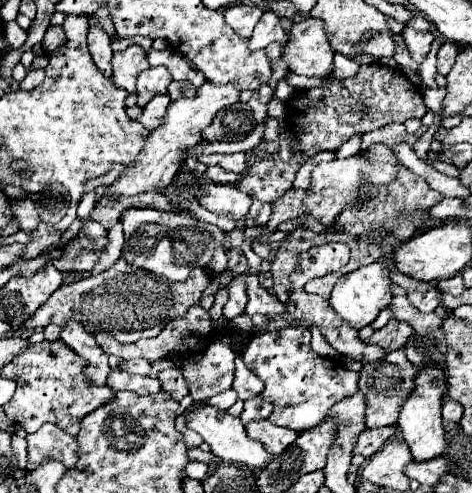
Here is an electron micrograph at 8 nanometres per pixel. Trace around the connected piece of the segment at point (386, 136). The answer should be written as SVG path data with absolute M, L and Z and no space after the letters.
M388 125L388 127L382 127L382 129L376 129L372 133L366 133L362 135L362 143L360 143L360 153L366 153L366 149L374 143L384 143L388 147L394 147L394 145L400 145L404 143L404 137L406 137L406 129L404 125Z

